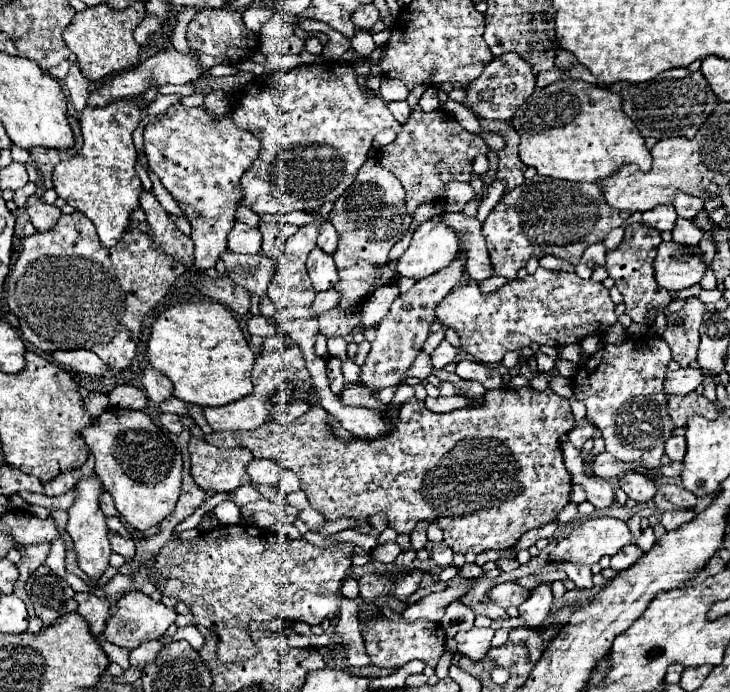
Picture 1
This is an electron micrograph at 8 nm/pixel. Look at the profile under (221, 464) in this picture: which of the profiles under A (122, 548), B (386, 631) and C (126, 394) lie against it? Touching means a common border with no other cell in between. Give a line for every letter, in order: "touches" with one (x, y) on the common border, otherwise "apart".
A: apart
B: apart
C: apart

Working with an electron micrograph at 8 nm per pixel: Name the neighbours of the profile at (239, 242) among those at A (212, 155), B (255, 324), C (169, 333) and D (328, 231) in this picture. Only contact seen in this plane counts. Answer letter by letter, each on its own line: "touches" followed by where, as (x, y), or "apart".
A: touches (227, 235)
B: apart
C: apart
D: apart

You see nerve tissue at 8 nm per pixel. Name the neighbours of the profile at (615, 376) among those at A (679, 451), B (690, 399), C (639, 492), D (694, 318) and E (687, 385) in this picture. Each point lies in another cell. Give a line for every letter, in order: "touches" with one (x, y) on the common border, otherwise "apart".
A: touches (665, 443)
B: touches (667, 411)
C: touches (642, 472)
D: touches (668, 346)
E: touches (663, 383)

